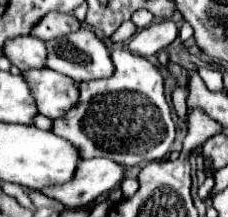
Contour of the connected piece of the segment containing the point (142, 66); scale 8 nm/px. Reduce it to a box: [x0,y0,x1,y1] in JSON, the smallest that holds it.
[51,49,175,167]

